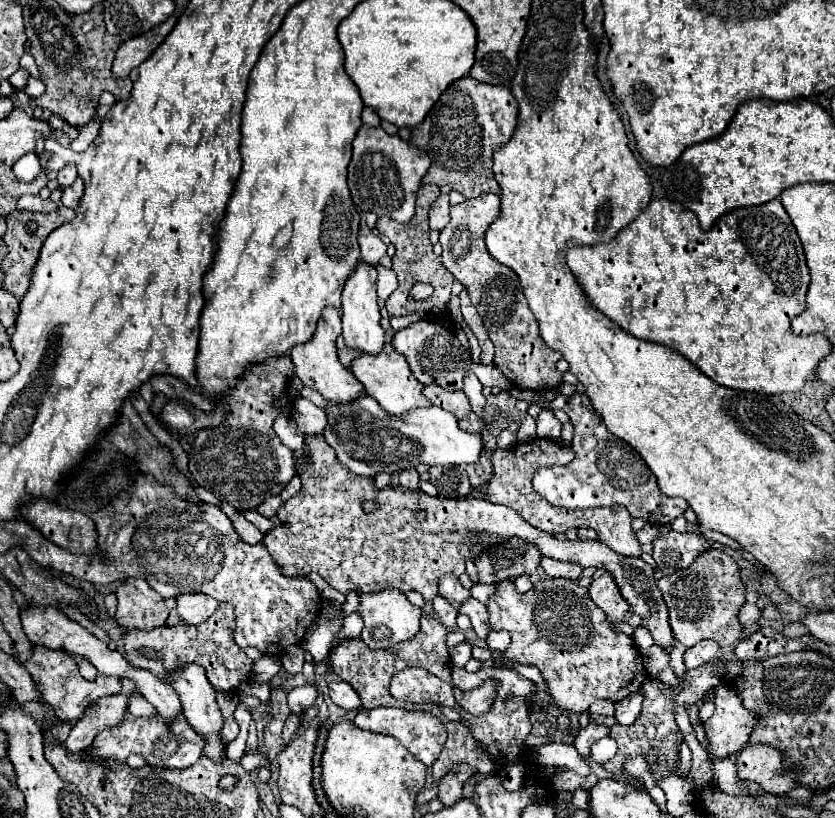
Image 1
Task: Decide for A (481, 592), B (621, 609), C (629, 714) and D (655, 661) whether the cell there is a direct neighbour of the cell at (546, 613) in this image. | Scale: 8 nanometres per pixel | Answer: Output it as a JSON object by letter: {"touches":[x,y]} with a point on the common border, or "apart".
{"A":{"touches":[492,595]},"B":{"touches":[597,605]},"C":{"touches":[627,697]},"D":{"touches":[645,666]}}

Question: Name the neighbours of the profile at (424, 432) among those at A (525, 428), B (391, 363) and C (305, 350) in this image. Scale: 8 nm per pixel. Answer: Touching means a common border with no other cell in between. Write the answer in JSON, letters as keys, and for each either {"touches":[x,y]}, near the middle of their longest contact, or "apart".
{"A":"apart","B":{"touches":[393,413]},"C":{"touches":[346,403]}}

